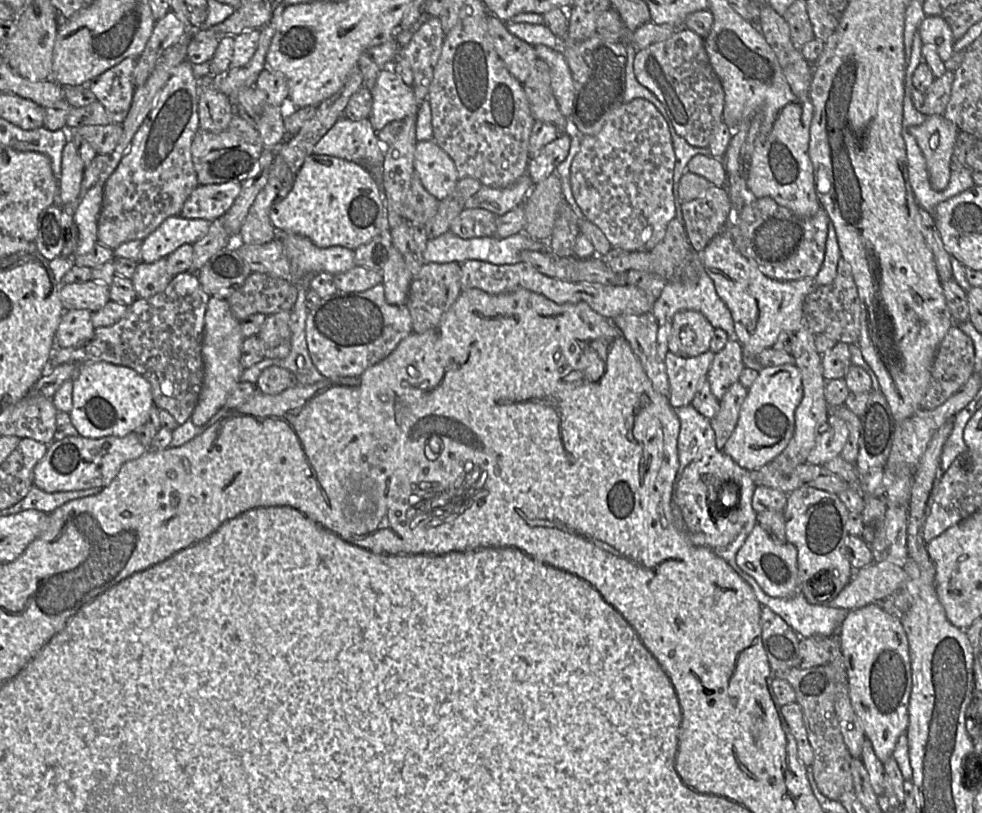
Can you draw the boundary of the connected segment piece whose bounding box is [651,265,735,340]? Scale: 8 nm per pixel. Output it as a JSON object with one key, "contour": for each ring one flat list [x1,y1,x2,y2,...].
{"contour":[[702,265,699,268,696,281,668,282,651,309,651,314,661,325,671,321,680,311,692,310,702,313,715,329,723,329,729,340,735,339,734,325,730,310,718,296,712,279,707,275]]}

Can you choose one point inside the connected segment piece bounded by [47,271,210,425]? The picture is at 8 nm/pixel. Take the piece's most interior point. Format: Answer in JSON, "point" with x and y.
{"point":[161,337]}

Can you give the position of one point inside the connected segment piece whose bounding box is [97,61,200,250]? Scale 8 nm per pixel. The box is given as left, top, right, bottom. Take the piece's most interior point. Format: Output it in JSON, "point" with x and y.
{"point":[155,177]}

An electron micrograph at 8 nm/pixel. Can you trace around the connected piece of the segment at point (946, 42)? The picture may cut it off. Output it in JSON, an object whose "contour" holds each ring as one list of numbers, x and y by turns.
{"contour":[[926,16,919,24,919,36,923,44,931,45,943,62,948,61,955,51,952,30,939,16]]}

